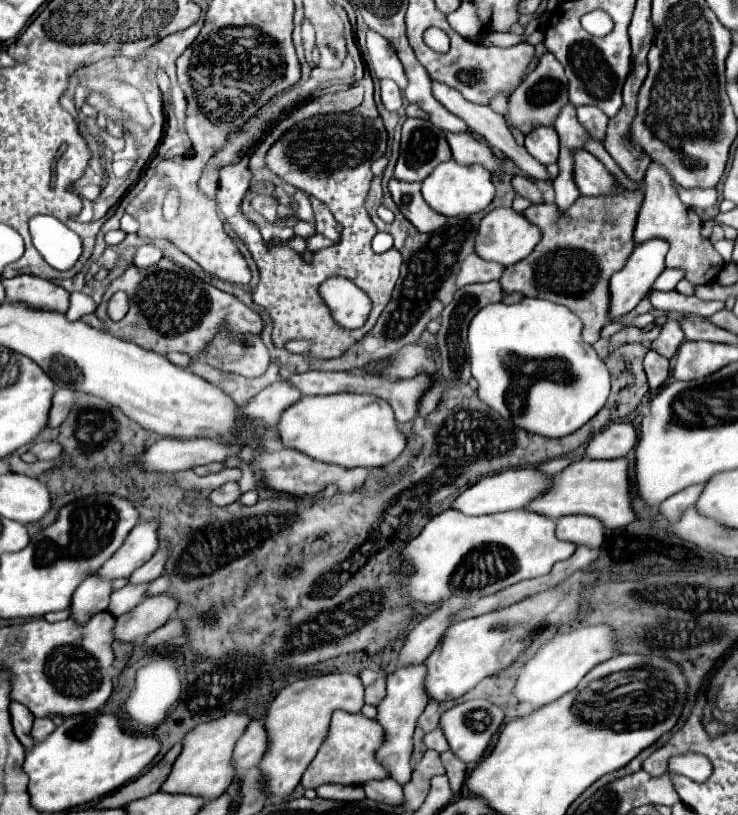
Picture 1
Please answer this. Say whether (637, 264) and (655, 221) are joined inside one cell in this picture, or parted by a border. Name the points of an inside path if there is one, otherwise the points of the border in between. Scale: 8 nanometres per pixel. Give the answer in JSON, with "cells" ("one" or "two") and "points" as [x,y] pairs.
{"cells":"two","points":[[635,244],[640,244],[644,241],[649,241],[650,239],[657,238],[667,241],[669,245],[669,251],[667,257],[665,258],[665,268]]}

